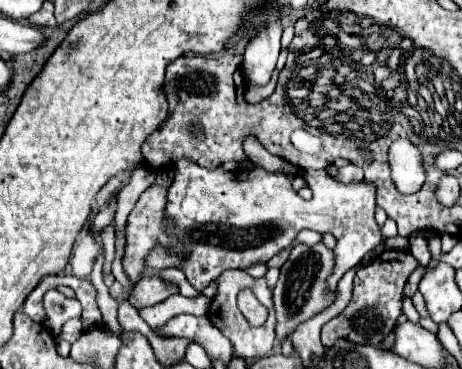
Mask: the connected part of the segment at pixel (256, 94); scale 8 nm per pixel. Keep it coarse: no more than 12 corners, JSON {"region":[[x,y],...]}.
{"region":[[274,70],[267,86],[249,86],[245,100],[249,104],[259,104],[273,90],[279,77]]}

